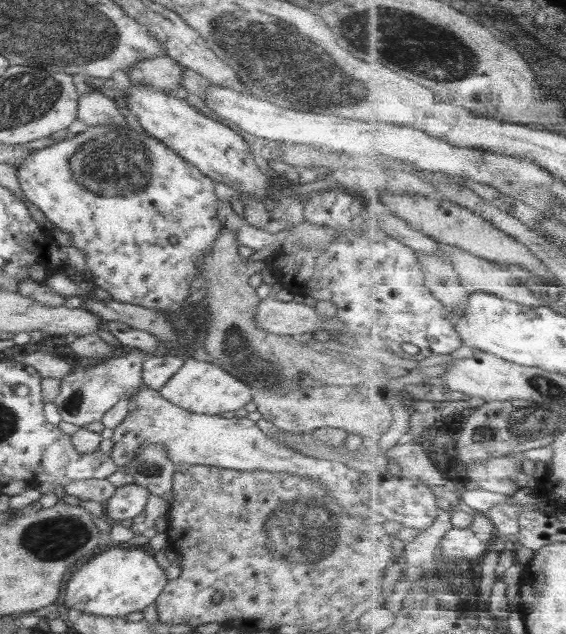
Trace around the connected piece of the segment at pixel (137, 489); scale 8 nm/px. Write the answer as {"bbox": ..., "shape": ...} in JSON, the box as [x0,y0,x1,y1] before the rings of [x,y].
{"bbox":[104,483,151,522],"shape":[[[132,483],[118,487],[104,503],[104,511],[110,522],[132,519],[145,511],[151,492],[142,485]]]}

